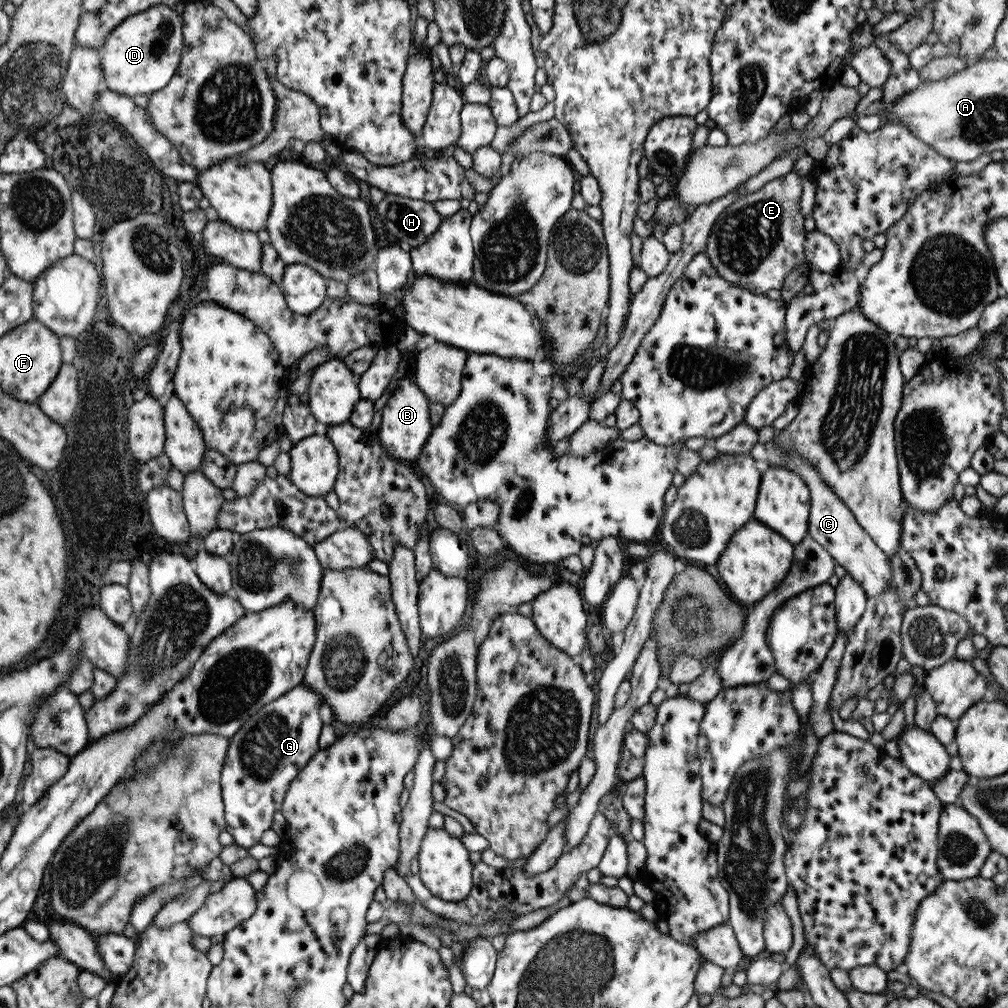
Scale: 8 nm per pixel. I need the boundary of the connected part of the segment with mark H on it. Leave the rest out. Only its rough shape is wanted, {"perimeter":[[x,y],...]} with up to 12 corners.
{"perimeter":[[388,193],[376,204],[405,248],[425,243],[442,219],[432,203]]}

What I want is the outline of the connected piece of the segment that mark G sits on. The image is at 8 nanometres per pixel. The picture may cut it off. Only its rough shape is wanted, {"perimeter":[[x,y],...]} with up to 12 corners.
{"perimeter":[[299,684],[242,721],[220,770],[224,830],[259,843],[320,749]]}

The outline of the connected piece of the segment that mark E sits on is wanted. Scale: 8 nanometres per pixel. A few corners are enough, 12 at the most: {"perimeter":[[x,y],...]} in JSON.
{"perimeter":[[790,171],[735,199],[704,252],[757,295],[805,263]]}

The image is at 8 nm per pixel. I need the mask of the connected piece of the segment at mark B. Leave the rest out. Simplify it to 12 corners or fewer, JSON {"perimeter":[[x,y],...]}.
{"perimeter":[[404,375],[376,431],[390,459],[411,465],[433,427],[428,399]]}

